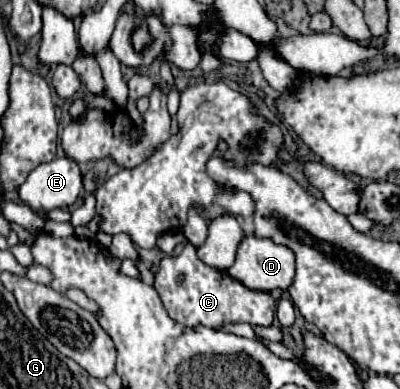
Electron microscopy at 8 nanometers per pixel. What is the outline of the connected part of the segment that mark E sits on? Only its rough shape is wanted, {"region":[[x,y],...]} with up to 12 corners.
{"region":[[75,160],[39,164],[19,186],[33,212],[69,208],[83,190]]}

